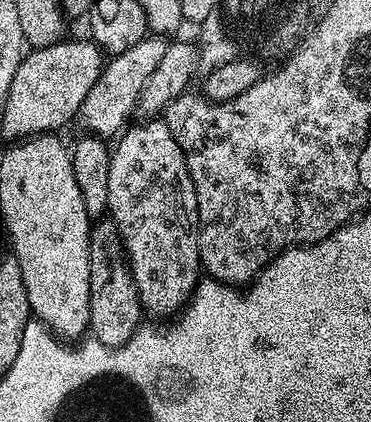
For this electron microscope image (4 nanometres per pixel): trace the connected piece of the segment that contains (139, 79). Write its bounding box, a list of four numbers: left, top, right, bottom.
[79,34,167,138]

